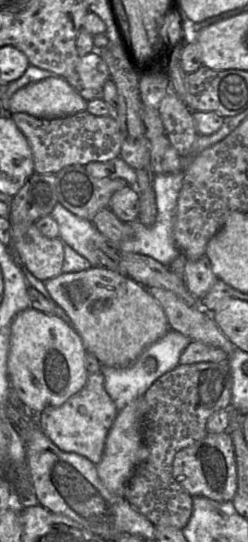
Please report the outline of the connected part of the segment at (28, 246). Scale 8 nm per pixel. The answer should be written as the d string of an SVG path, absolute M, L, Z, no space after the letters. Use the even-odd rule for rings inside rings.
M31 224L16 244L16 252L27 270L45 282L63 273L63 244L59 237L48 238Z

